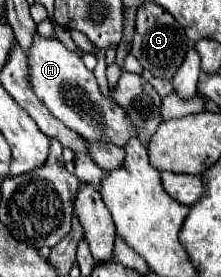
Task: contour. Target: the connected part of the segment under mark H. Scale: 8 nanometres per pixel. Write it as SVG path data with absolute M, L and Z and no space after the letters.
M34 33L28 49L28 75L32 91L48 107L48 111L66 127L80 133L86 141L110 141L118 147L124 147L128 139L136 135L136 127L128 113L100 93L94 73L86 69L80 57L68 51L58 39L48 39L40 33Z

